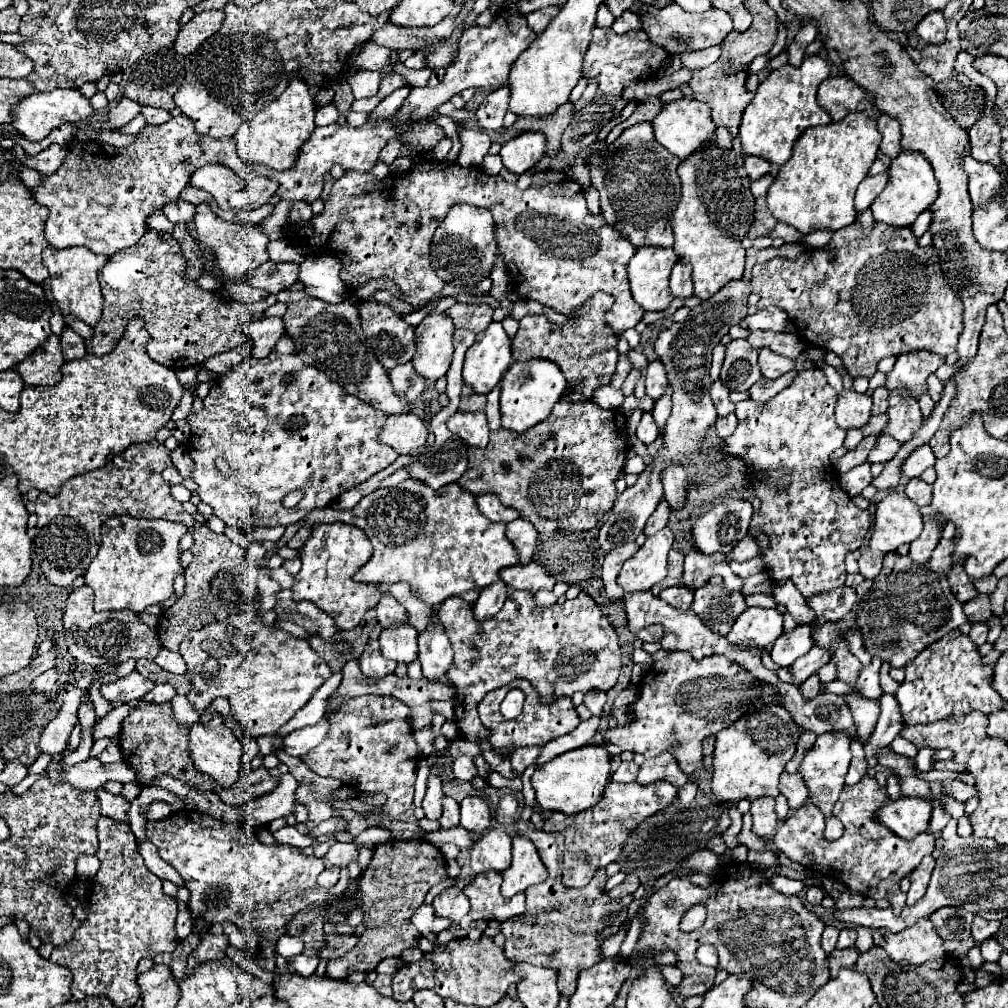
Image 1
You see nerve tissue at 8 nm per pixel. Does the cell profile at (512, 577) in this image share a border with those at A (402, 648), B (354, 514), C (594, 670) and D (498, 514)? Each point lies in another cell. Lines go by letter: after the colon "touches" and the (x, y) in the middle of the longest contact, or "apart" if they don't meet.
A: apart
B: touches (506, 567)
C: touches (522, 591)
D: apart

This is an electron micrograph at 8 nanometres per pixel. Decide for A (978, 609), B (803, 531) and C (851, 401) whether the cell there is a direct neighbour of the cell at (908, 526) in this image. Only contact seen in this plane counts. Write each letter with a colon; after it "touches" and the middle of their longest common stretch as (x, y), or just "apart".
A: apart
B: touches (872, 520)
C: apart

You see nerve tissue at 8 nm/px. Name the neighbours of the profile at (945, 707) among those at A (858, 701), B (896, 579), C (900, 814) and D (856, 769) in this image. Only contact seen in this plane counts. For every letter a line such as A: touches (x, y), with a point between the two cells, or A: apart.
A: apart
B: touches (929, 646)
C: apart
D: apart

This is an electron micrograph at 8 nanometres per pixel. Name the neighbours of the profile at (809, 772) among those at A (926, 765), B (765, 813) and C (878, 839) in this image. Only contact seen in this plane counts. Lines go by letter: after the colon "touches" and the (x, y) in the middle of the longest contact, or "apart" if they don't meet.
A: apart
B: apart
C: touches (831, 815)

